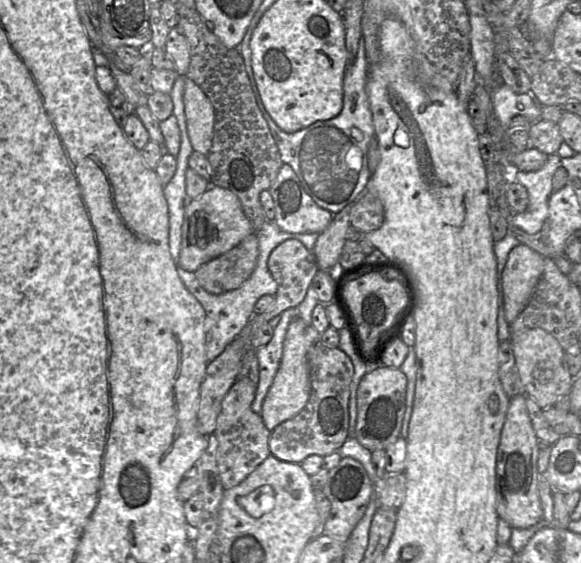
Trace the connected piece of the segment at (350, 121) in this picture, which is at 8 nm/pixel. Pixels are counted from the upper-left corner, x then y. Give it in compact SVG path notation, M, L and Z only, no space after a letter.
M253 21L248 26L238 50L244 60L256 103L267 121L283 163L293 168L304 189L318 206L336 214L362 195L371 177L368 151L374 138L374 124L366 92L368 61L364 37L361 37L357 55L344 74L342 111L332 119L317 121L297 132L287 133L279 128L266 111L255 83L250 49L253 31L249 31L252 23Z

